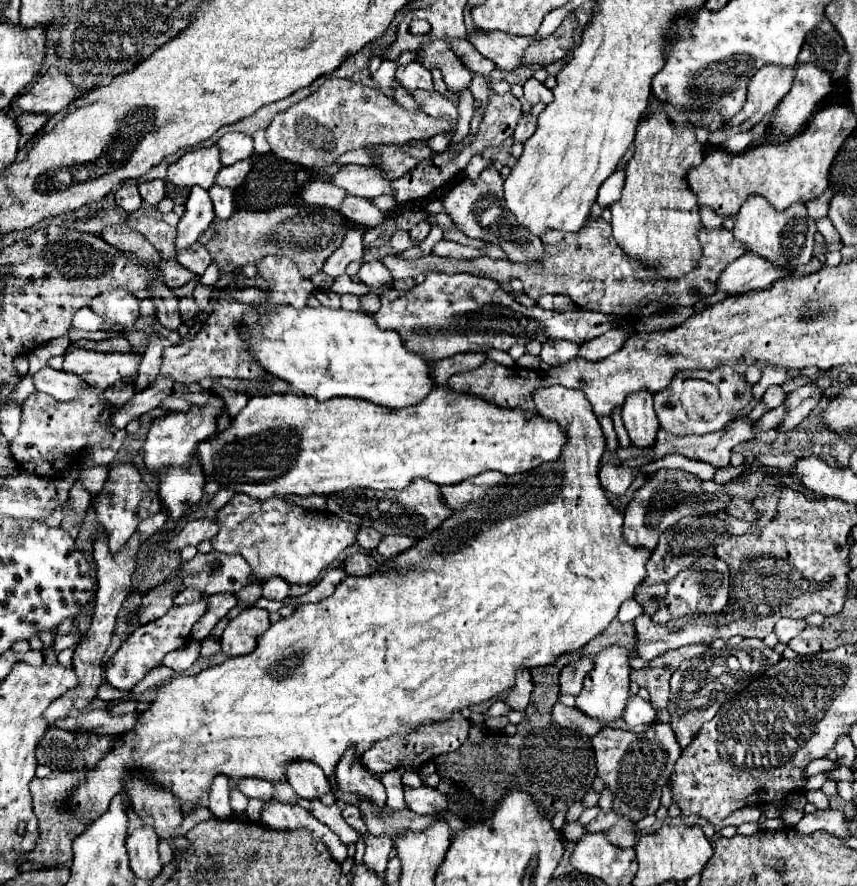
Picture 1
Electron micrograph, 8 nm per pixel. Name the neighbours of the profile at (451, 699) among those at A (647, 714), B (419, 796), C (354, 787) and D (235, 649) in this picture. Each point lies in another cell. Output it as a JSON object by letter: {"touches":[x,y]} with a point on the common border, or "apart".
{"A":"apart","B":"apart","C":{"touches":[339,760]},"D":{"touches":[256,645]}}

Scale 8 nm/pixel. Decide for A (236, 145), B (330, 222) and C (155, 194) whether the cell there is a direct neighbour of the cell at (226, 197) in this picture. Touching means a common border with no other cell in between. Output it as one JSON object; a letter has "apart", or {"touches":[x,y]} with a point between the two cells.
{"A":"apart","B":{"touches":[226,218]},"C":"apart"}

